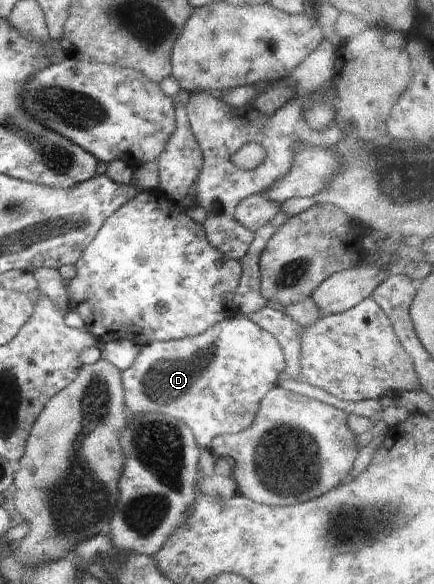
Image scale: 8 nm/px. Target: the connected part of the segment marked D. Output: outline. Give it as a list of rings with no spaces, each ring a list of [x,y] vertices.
[[[235,314],[199,335],[142,346],[131,367],[122,372],[124,400],[131,415],[163,411],[185,421],[197,445],[207,447],[217,435],[237,433],[253,424],[260,401],[277,385],[276,377],[283,369],[286,359],[279,342],[253,320]]]

